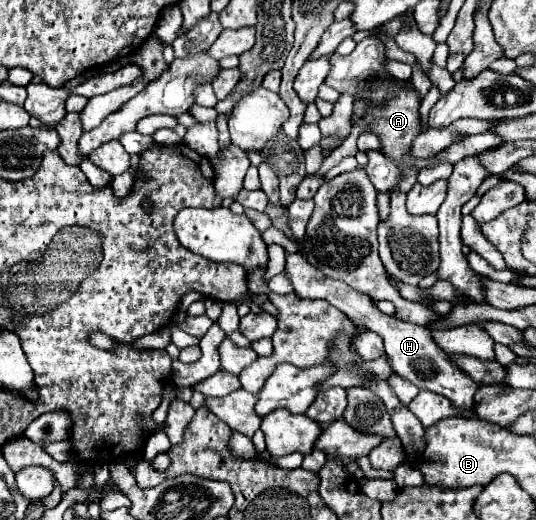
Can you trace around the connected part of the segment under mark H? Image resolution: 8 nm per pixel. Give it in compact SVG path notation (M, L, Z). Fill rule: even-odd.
M302 253L286 255L286 271L288 271L288 277L292 279L294 293L300 299L324 299L330 305L334 305L336 309L340 309L344 315L348 315L356 325L362 325L368 331L378 333L384 339L384 347L386 347L386 353L392 361L394 373L408 379L410 383L414 383L418 389L426 389L426 391L448 397L460 409L470 409L474 405L476 383L472 383L472 379L468 375L464 375L464 371L460 371L460 367L450 363L450 359L436 345L432 333L426 327L414 325L414 323L404 323L400 319L384 315L376 307L376 301L372 301L368 295L354 291L346 283L340 283L336 279L328 279L322 271L316 271L316 267L312 267L304 259Z

